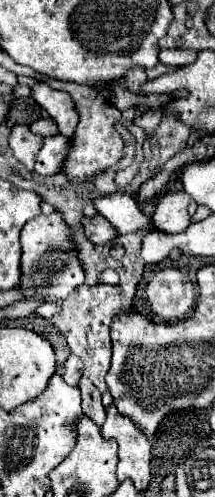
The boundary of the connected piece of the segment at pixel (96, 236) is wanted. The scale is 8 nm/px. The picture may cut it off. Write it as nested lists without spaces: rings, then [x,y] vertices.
[[[103,216],[83,218],[83,226],[85,226],[85,234],[93,244],[107,244],[109,240],[117,238],[117,228],[113,228]]]

